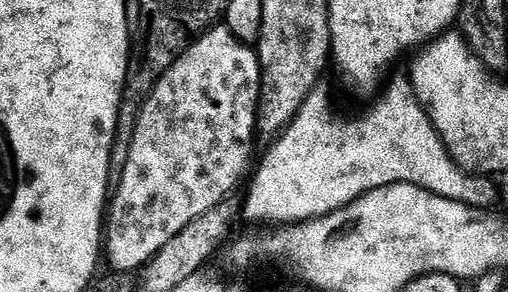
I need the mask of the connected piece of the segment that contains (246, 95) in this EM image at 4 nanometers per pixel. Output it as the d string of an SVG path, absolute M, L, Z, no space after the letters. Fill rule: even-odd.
M215 25L207 30L211 31L200 39L198 36L187 52L166 68L168 71L156 81L151 96L144 101L135 119L127 160L123 163L123 172L120 175L118 172L105 215L105 259L111 262L112 272L138 272L154 255L161 253L185 225L224 202L249 169L250 143L257 135L262 83L258 52L234 39L226 26Z

